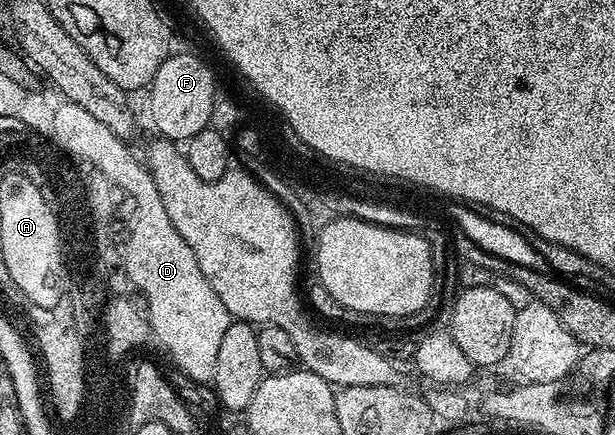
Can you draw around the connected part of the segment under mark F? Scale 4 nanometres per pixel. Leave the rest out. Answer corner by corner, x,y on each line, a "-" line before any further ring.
195,52
191,55
167,57
149,86
151,93
151,121
160,138
176,143
185,143
197,131
208,128
213,115
213,103
217,96
215,73

